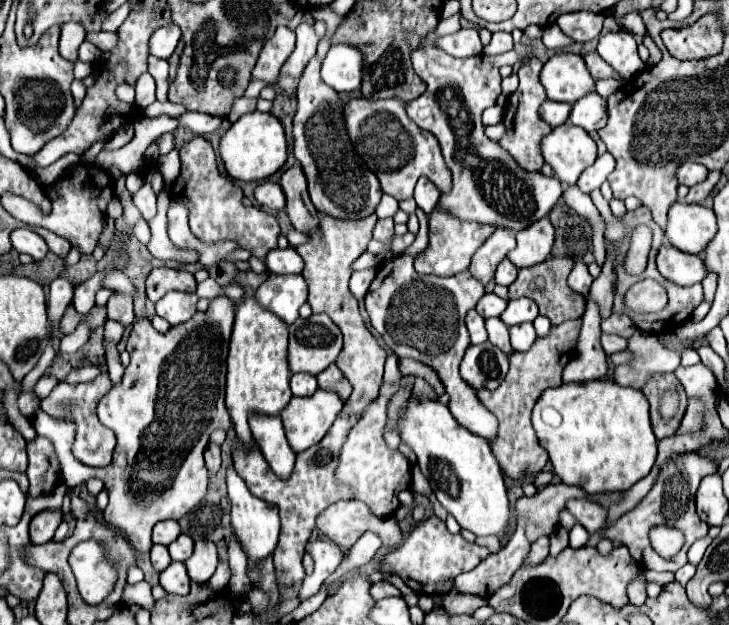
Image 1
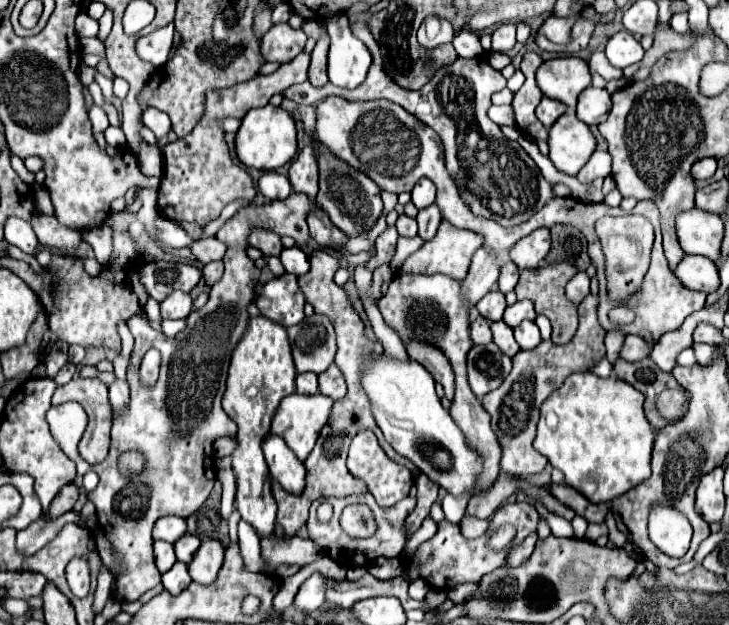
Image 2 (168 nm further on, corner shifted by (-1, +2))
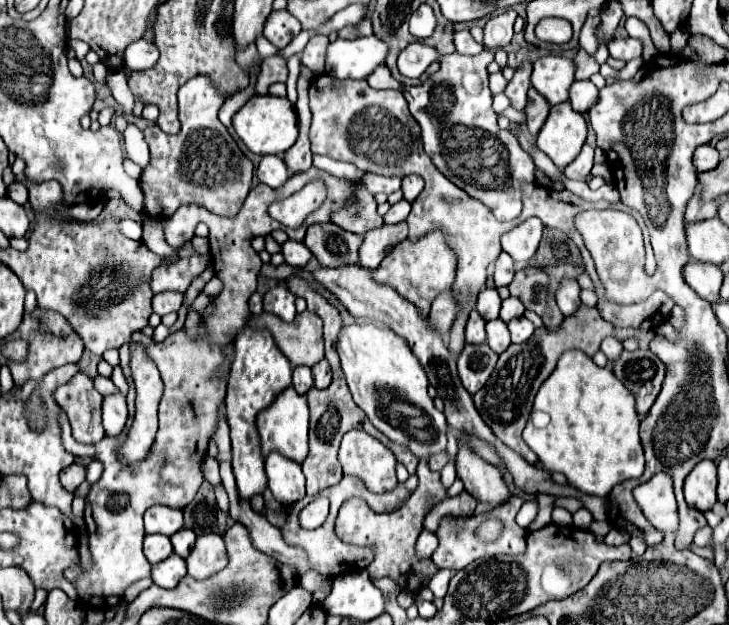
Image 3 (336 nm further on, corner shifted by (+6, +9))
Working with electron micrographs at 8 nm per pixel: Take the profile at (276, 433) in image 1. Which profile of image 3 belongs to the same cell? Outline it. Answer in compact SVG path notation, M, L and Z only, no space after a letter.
M271 451L265 457L265 471L269 489L279 503L289 505L305 497L305 477L299 463L279 455L277 451Z

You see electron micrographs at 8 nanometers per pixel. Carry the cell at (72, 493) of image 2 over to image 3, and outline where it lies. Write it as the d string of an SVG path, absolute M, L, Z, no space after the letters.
M73 463L73 465L65 467L65 469L59 473L59 479L61 479L61 485L63 485L67 491L75 493L75 489L85 481L85 467Z

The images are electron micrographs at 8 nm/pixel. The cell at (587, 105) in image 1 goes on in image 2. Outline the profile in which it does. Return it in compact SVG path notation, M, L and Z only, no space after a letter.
M588 86L584 92L580 92L578 96L578 108L576 114L582 122L586 122L588 126L596 126L600 122L606 120L608 112L610 112L610 94L604 88L594 88Z

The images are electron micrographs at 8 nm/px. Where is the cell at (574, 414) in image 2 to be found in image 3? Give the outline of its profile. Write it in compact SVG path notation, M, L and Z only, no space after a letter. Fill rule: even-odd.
M575 349L561 355L555 371L541 385L523 439L547 471L563 473L571 487L587 495L607 497L621 481L641 477L645 465L635 397L609 367L597 367ZM541 415L547 417L543 423L537 421Z

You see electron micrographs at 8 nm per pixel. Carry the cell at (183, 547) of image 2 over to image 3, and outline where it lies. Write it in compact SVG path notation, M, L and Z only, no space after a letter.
M179 529L177 533L171 535L171 543L173 543L173 549L177 555L187 557L195 543L195 533L191 529Z

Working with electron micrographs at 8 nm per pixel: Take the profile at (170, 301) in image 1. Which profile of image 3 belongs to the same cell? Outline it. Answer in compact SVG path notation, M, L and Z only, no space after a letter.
M163 291L163 293L157 293L153 297L153 311L163 317L167 313L179 311L181 303L183 303L183 293L179 293L179 291Z

